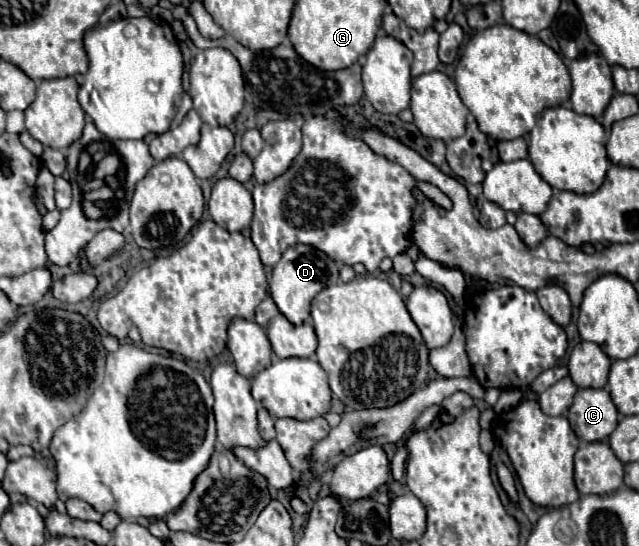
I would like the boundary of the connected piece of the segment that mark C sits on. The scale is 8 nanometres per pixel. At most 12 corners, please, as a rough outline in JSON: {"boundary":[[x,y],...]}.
{"boundary":[[579,389],[569,423],[583,441],[617,427],[607,389]]}

